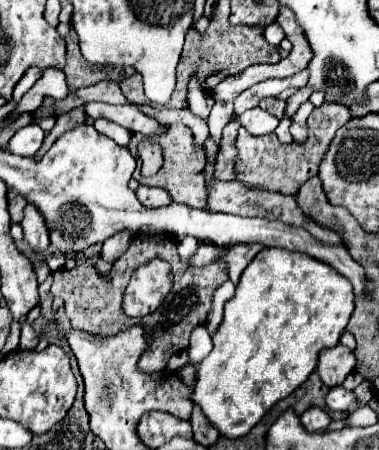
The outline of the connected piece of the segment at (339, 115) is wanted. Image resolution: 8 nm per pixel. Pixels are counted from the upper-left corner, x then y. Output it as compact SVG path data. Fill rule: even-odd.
M326 102L312 110L312 116L306 122L306 128L308 128L306 142L290 142L290 144L280 144L276 134L252 136L246 128L240 128L236 138L238 156L234 164L234 172L236 172L234 180L242 182L248 188L262 188L262 190L294 196L306 180L318 174L320 162L324 160L336 130L342 128L350 118L352 118L352 112L348 106Z

